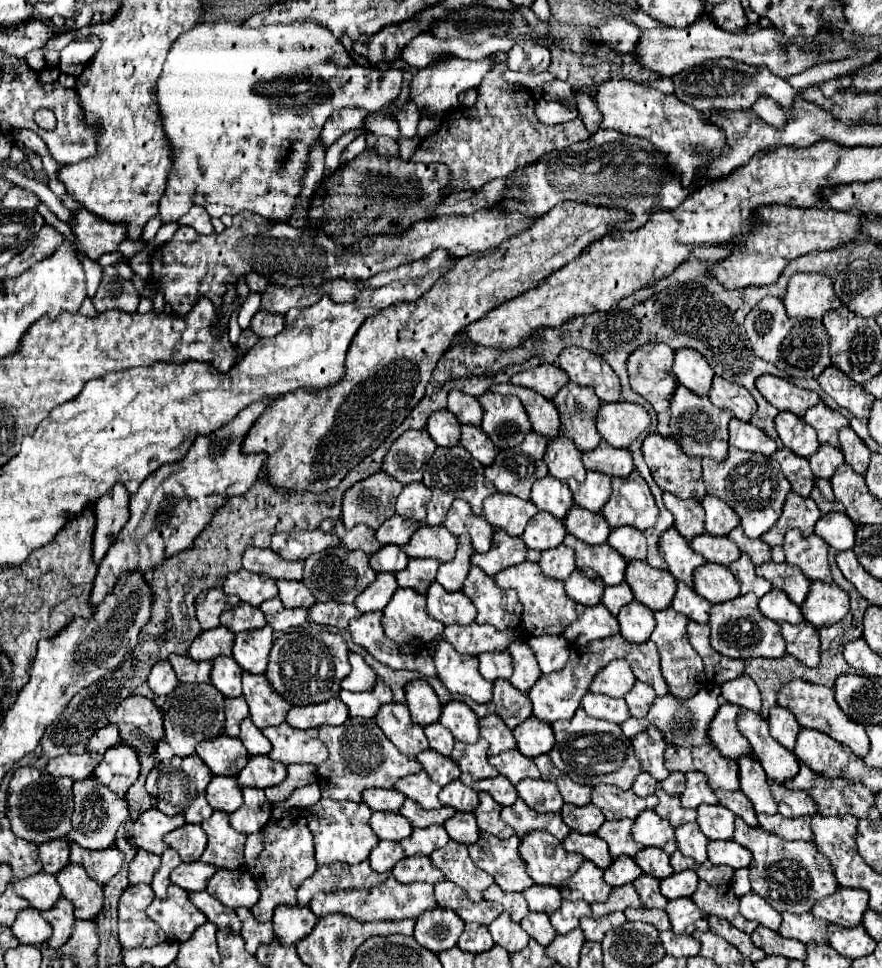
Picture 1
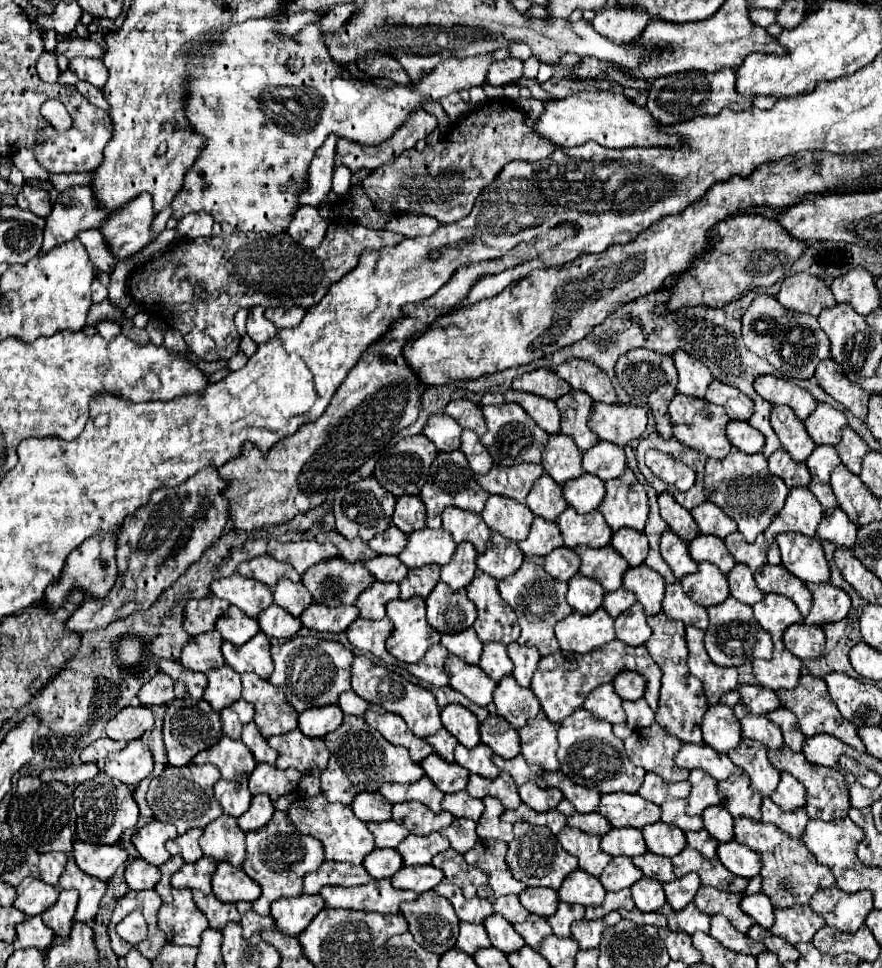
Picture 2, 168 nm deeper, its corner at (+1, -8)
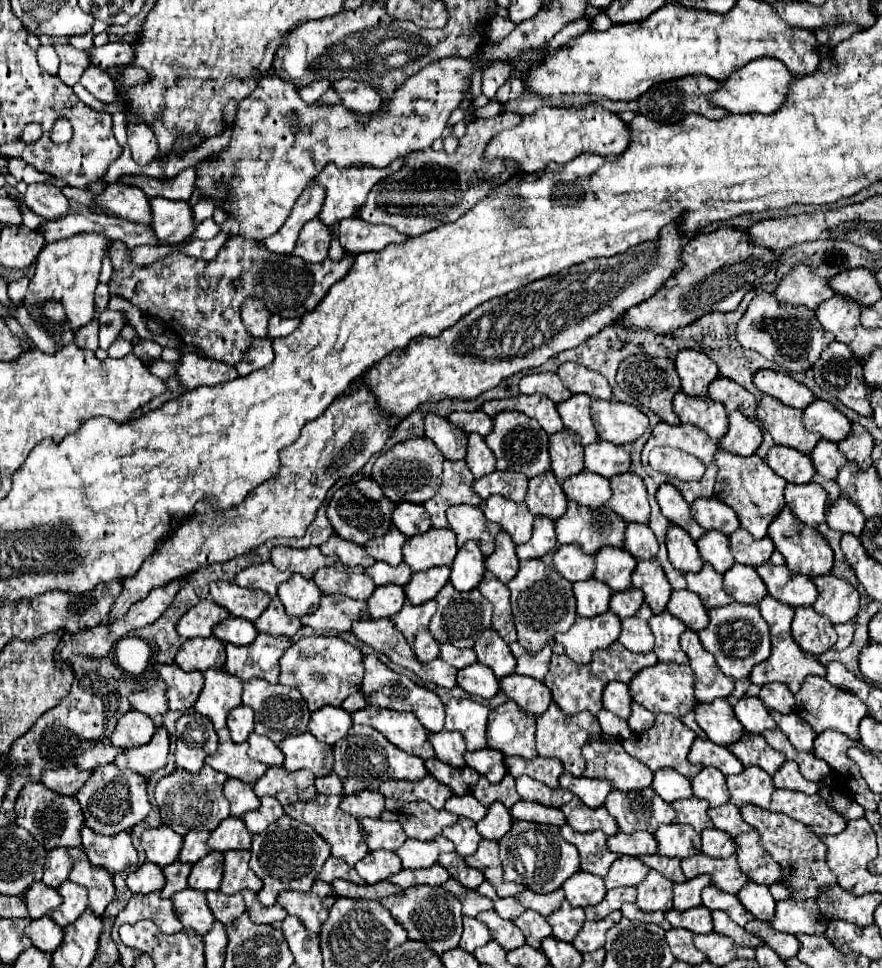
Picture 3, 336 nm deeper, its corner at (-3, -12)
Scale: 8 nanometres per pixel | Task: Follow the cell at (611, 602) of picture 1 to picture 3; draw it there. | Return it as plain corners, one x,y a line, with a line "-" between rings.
629,588
629,590
625,590
625,592
613,592
611,602
609,602
609,610
615,612
621,620
625,620
625,618
633,616
633,614
639,610
641,604
643,604
643,594
641,594
641,590

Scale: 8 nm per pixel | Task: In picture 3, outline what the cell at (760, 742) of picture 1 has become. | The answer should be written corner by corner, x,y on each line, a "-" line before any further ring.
743,696
737,704
735,704
735,716
737,720
745,726
747,732
751,734
763,734
765,730
775,730
777,724
771,718
769,710
759,702
759,698
755,696

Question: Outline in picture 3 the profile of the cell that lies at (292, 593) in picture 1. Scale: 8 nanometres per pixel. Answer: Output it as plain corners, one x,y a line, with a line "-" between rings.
293,574
287,582
279,586
277,596
281,598
289,614
301,618
305,614
311,614
317,608
321,590
317,590
317,584
313,580
305,580
299,574

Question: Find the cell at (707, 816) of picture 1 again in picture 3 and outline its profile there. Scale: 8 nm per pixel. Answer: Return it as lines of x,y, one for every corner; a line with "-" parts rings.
727,802
725,806
709,808
709,810
707,810
707,814
709,814
709,818
713,820
715,828
717,828
717,830
723,830
723,832
727,832
731,838
737,838
739,834
743,834
743,832
749,832
749,830
751,830
751,826
745,826
745,822
743,822
743,818
741,818
739,810
737,810
731,802

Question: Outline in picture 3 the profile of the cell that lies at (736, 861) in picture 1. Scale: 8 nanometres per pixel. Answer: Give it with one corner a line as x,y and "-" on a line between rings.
751,830
749,834
741,834
735,838
735,856
739,862
741,872
757,884
771,886
781,880
781,868
777,862
761,848
757,832

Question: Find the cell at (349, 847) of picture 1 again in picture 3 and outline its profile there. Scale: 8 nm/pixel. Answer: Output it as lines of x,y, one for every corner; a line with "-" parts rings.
317,794
313,800
307,800
307,802
285,804
283,810
285,810
287,816
291,816
291,818
303,822
303,824
309,824
331,846
331,856
343,858
349,866
355,866
361,858
365,858
369,848
367,848
367,842
365,842
365,834
361,832
359,820
341,810
341,806
339,806
341,798
343,798
341,794
331,794
331,796

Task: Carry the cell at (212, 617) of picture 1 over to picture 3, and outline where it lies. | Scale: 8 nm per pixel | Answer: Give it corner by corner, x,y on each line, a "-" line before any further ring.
201,600
197,606
193,606
177,624
177,634
185,640
197,638
197,636
211,636
213,626
229,616
229,610
215,604
213,600

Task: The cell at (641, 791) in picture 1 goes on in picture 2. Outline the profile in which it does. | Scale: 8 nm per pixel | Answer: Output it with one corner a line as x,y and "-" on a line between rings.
647,772
645,782
639,788
639,794
653,804
661,804
667,796
687,798
689,792
691,792
691,784
687,780
685,782
665,782
659,774
651,774
651,772

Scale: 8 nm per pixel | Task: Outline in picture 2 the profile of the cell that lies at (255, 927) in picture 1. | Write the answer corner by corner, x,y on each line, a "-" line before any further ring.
237,902
237,910
241,914
241,926
243,926
243,936
251,938
255,932
263,932
265,928
273,926
273,918
269,916
259,916
249,902

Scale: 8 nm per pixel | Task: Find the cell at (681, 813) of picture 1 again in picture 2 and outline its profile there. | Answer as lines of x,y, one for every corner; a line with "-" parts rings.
667,798
667,800
661,804
661,808
663,808
661,822
665,822
665,824
675,824
675,826
679,826
683,832
701,830
701,828
703,828
701,816
689,816
689,814
687,814
687,800

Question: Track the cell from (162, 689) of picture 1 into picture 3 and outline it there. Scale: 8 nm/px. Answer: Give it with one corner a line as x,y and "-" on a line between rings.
159,680
155,686
131,694
131,706
147,716
159,716
167,712
167,698
165,698
165,682

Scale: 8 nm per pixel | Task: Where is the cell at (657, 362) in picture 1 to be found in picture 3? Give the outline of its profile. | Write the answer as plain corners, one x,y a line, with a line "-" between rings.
645,354
639,356
629,356
619,364
617,370
617,384
621,386
621,390
635,398
635,400
643,400
643,406
647,406
649,410
653,410
663,422
677,426
677,416
673,412
673,396
681,390
681,378
675,372
675,362
671,358
651,358

